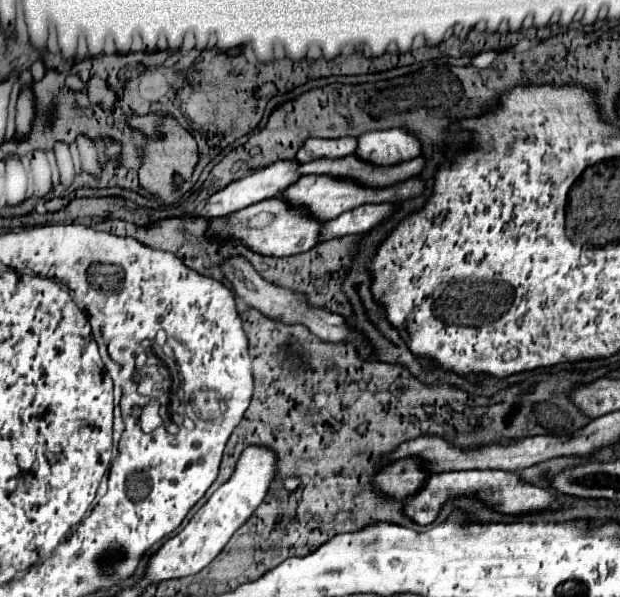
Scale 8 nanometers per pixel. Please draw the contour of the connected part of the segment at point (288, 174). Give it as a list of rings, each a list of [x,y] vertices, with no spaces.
[[[277,161],[277,163],[273,163],[273,165],[265,167],[265,169],[259,169],[259,171],[255,171],[255,173],[249,173],[249,175],[245,175],[243,179],[237,179],[237,181],[229,183],[225,189],[219,189],[217,193],[213,193],[213,195],[207,199],[207,203],[203,205],[203,209],[195,213],[195,217],[207,217],[207,219],[225,217],[225,215],[229,215],[229,213],[235,213],[235,211],[239,211],[239,209],[245,209],[245,207],[249,207],[249,205],[253,205],[253,203],[263,201],[263,199],[271,199],[271,197],[275,197],[277,193],[281,193],[287,185],[295,183],[295,179],[301,177],[301,175],[297,173],[297,169],[299,169],[299,163],[297,163],[297,161]]]

